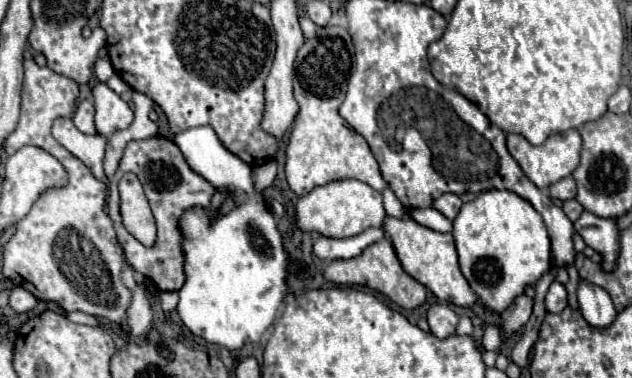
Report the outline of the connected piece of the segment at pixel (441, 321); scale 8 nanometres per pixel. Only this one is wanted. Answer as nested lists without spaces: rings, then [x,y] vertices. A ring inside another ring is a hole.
[[[433,304],[427,312],[427,322],[429,322],[431,332],[443,340],[443,338],[455,334],[459,316],[447,304]]]

